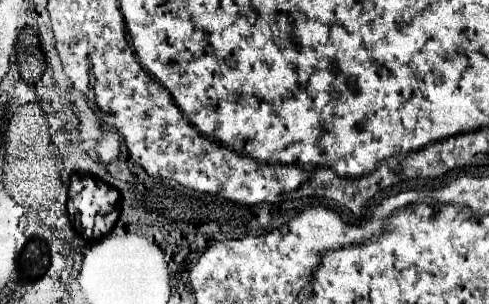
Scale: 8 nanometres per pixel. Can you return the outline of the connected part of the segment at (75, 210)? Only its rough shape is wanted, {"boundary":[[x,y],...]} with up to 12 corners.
{"boundary":[[74,174],[72,228],[104,238],[120,216],[120,194],[98,178]]}

